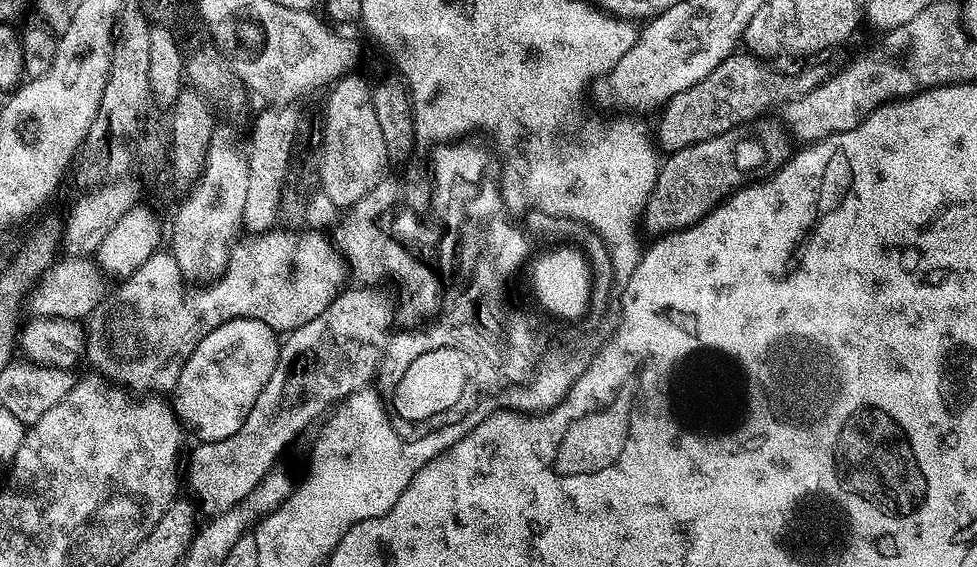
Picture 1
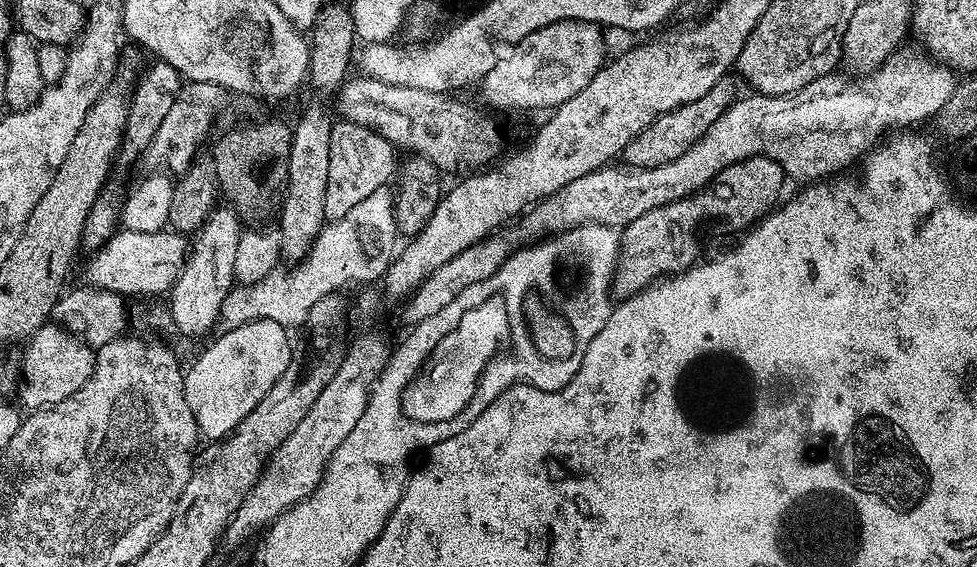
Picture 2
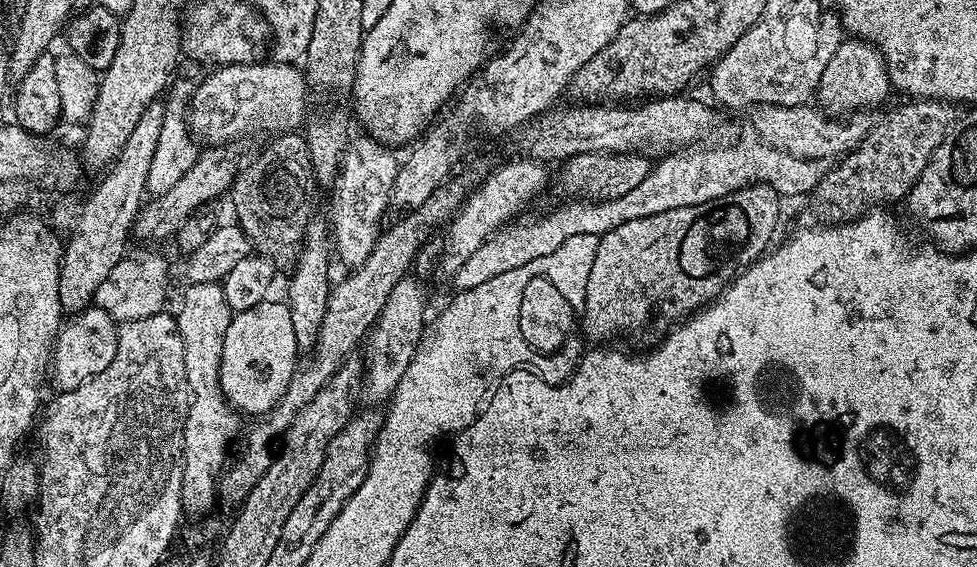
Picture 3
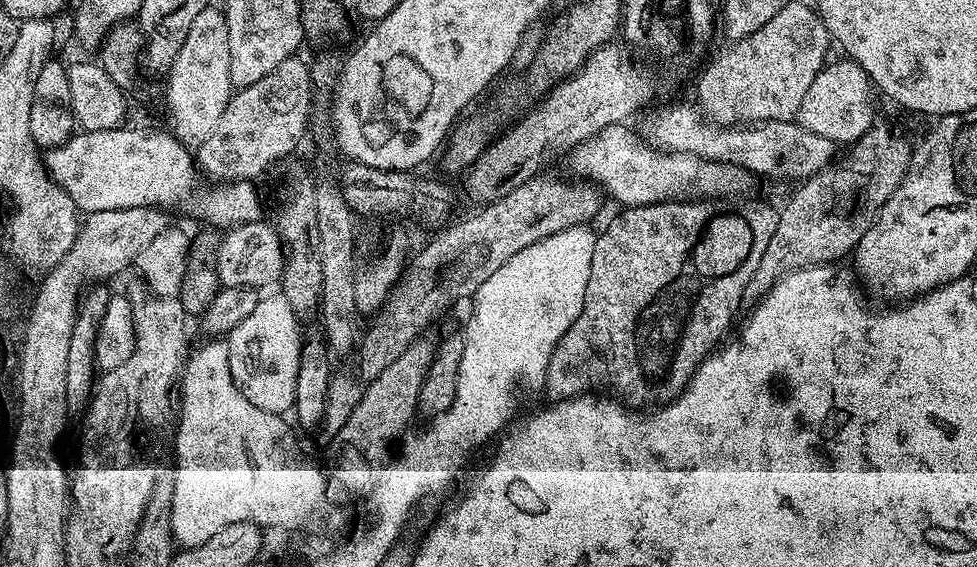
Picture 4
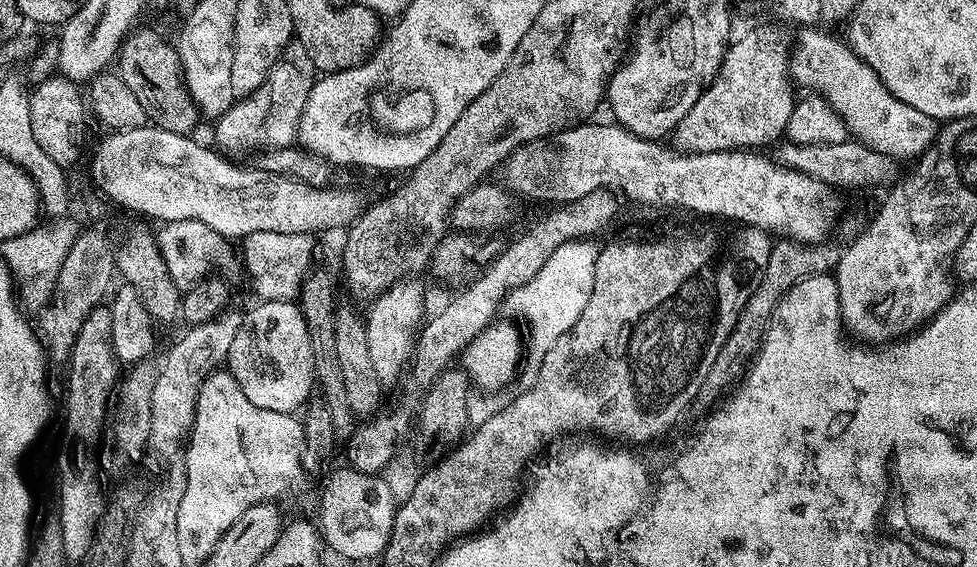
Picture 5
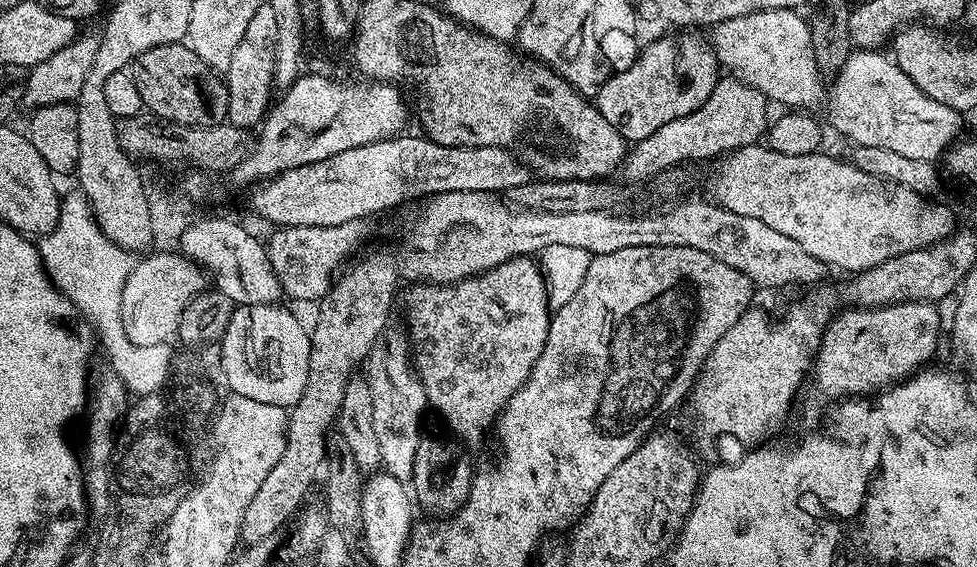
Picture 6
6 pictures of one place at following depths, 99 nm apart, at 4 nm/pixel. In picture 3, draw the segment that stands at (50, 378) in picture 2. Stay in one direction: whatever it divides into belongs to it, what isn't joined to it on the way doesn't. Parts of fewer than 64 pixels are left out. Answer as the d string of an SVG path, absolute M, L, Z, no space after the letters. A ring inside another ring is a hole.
M90 306L75 318L63 325L56 333L55 341L50 349L50 376L57 384L60 392L74 390L90 378L102 374L110 362L114 362L114 354L118 350L117 321L112 319L106 310Z

